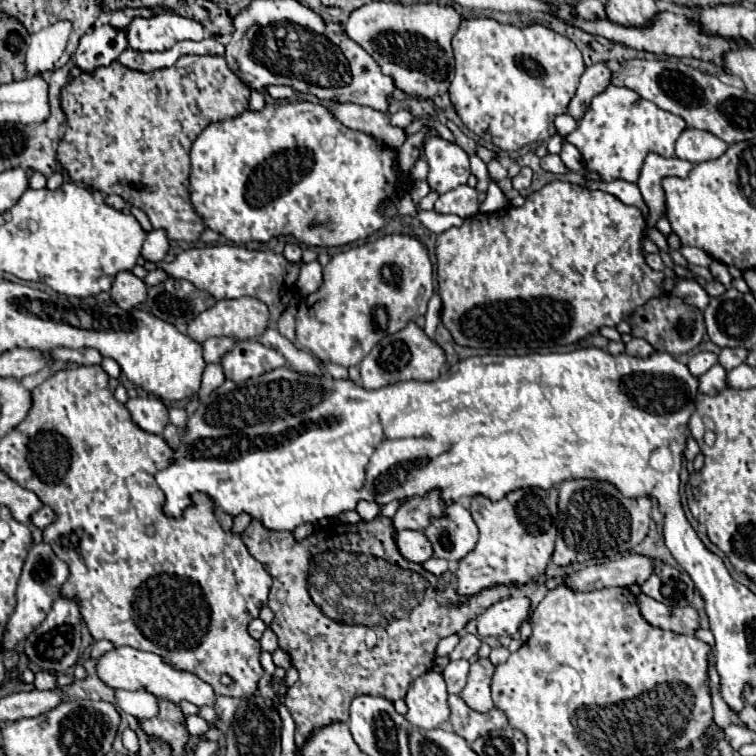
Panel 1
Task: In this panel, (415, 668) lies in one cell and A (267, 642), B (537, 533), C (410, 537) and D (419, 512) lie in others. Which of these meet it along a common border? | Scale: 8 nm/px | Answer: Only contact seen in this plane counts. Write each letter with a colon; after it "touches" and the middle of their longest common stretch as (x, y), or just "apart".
A: touches (275, 634)
B: touches (493, 585)
C: touches (401, 553)
D: touches (393, 524)

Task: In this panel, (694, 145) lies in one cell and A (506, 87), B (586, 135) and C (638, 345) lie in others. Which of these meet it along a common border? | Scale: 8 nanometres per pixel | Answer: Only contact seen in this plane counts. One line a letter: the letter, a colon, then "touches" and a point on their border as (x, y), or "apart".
A: apart
B: touches (676, 139)
C: apart

